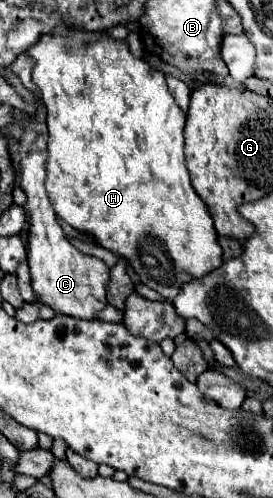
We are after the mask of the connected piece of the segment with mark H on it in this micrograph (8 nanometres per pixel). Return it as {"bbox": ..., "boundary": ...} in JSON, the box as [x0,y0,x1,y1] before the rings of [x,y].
{"bbox":[27,27,221,301],"boundary":[[[61,27],[53,31],[53,35],[45,35],[45,39],[39,39],[37,45],[27,49],[27,55],[35,59],[33,67],[33,83],[43,95],[43,103],[47,107],[47,127],[49,127],[49,161],[47,161],[47,193],[53,203],[55,213],[69,223],[75,231],[87,233],[95,239],[97,245],[109,249],[115,255],[121,255],[129,261],[129,265],[139,275],[141,283],[149,289],[163,295],[167,301],[173,301],[175,295],[181,291],[179,285],[187,283],[189,279],[203,279],[209,271],[217,269],[221,259],[221,247],[217,241],[217,231],[213,227],[211,215],[205,207],[205,203],[199,199],[195,189],[191,187],[189,171],[185,167],[185,155],[183,155],[183,127],[185,127],[185,113],[177,107],[173,95],[167,89],[165,77],[161,73],[151,73],[151,65],[145,59],[137,59],[129,53],[129,47],[125,41],[115,41],[103,33],[89,33],[89,31],[73,31],[69,27]]]}

